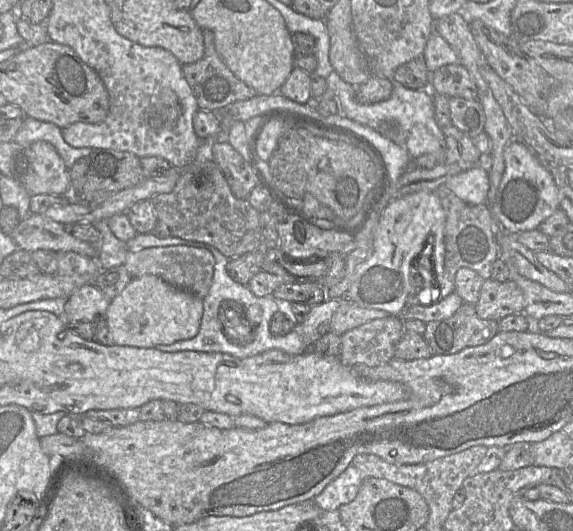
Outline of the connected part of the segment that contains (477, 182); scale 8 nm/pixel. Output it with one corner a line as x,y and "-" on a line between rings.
479,165
450,177
445,185
470,205
488,202
489,173

